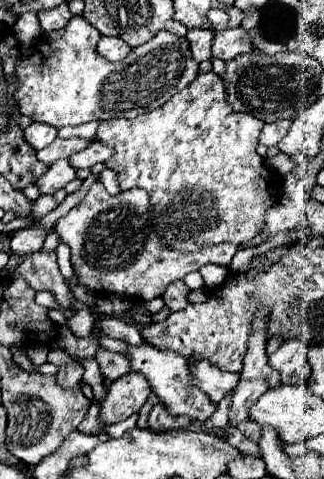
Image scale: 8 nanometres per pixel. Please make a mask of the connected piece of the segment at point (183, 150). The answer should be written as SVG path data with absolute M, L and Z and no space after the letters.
M208 72L208 74L198 74L196 76L196 82L192 82L188 88L184 88L182 92L174 94L164 106L152 110L152 112L144 112L140 116L136 116L134 120L126 120L126 118L118 118L118 120L106 120L106 122L100 122L98 130L96 130L96 140L98 142L104 142L106 146L112 146L114 148L114 156L104 164L106 168L118 172L118 186L122 192L126 190L132 190L132 188L142 188L148 192L150 196L150 222L158 234L158 238L164 242L164 246L172 248L172 250L184 250L184 252L192 252L192 250L202 250L202 248L208 248L208 246L214 246L214 244L236 244L240 246L242 242L254 238L262 226L264 226L264 214L266 210L278 202L278 196L282 192L282 178L278 174L274 174L272 170L266 168L264 164L264 158L258 156L256 152L256 146L258 146L258 134L264 126L262 120L254 118L252 114L236 114L232 112L230 104L224 102L226 98L226 88L224 88L224 82L218 74L214 72Z

